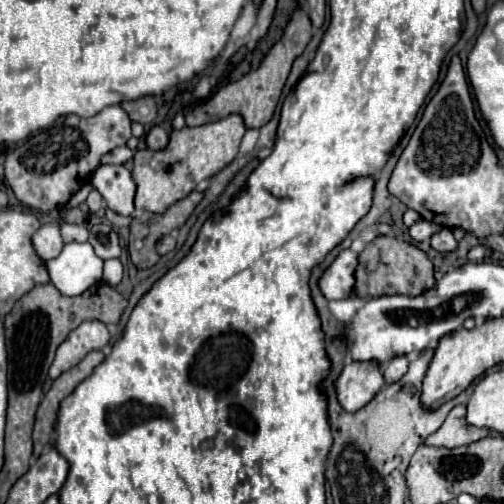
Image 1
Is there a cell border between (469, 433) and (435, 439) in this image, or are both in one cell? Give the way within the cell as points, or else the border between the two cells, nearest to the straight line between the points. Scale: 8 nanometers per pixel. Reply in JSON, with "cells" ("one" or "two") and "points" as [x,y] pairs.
{"cells":"one","points":[[452,440]]}

